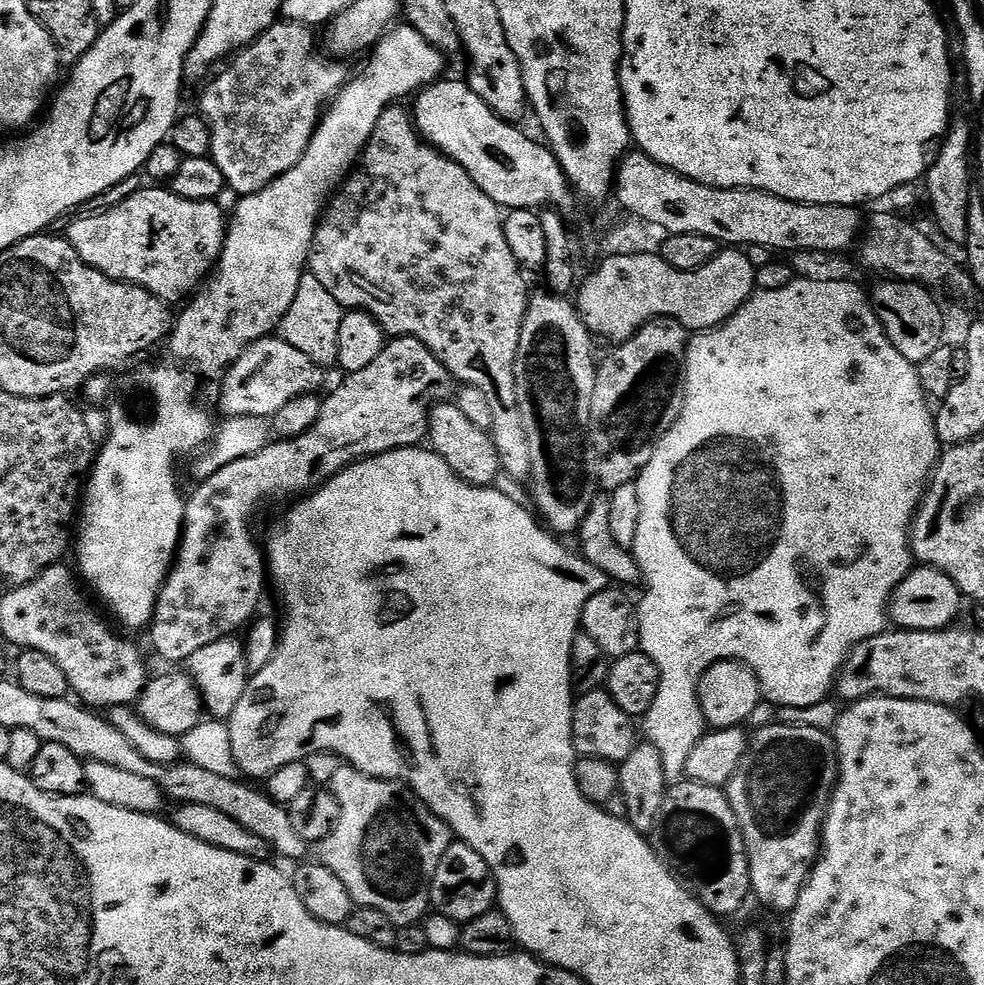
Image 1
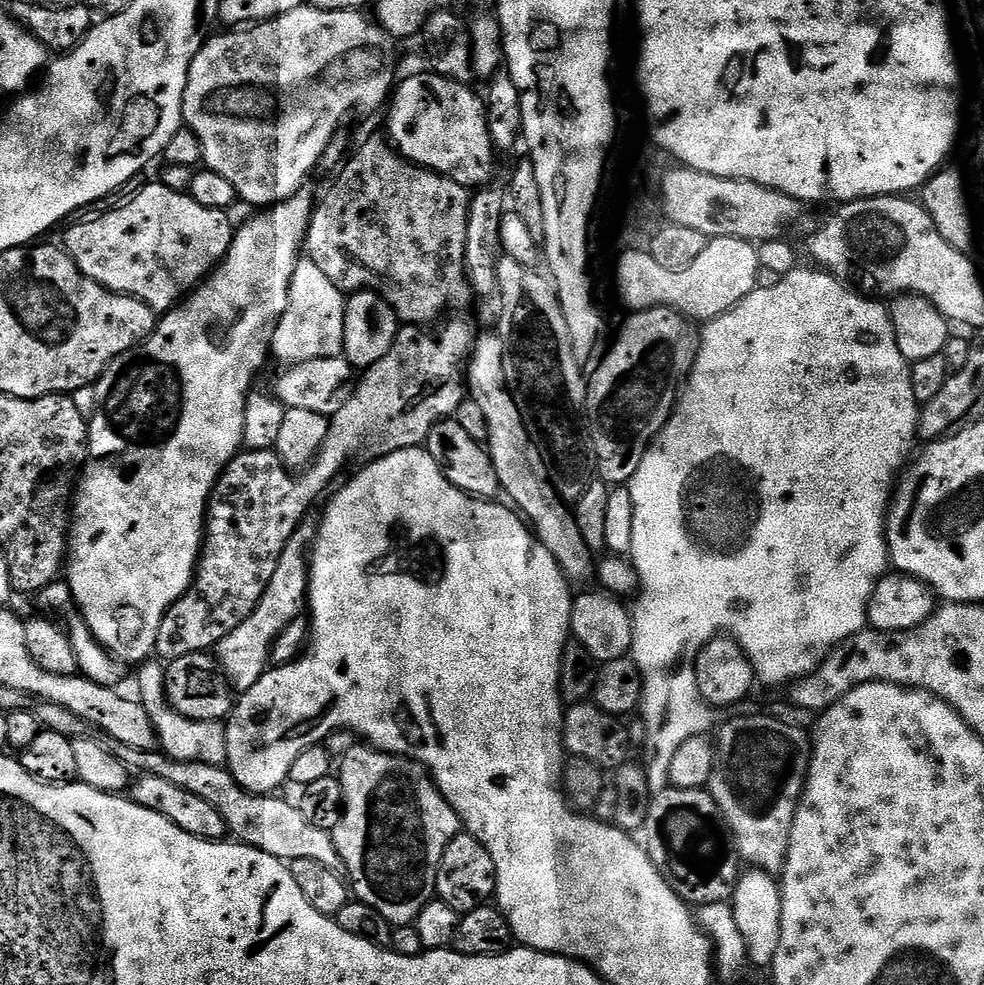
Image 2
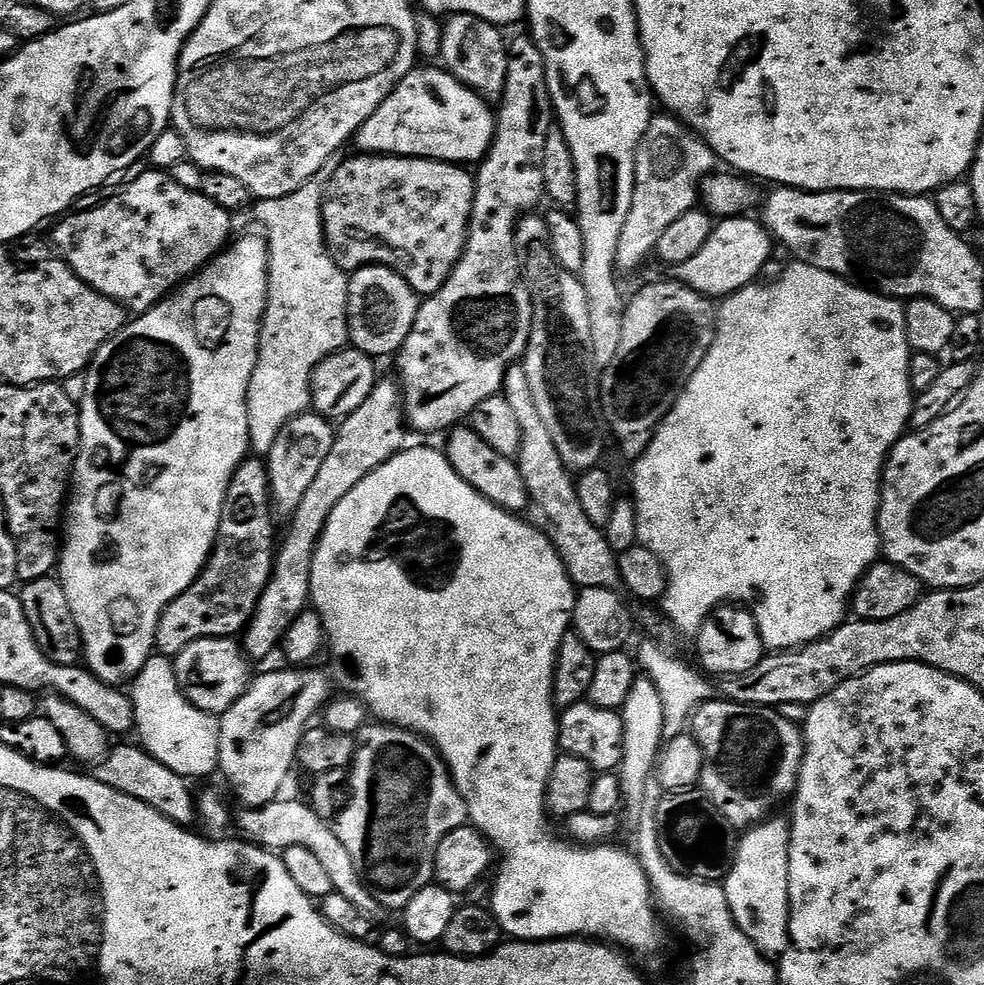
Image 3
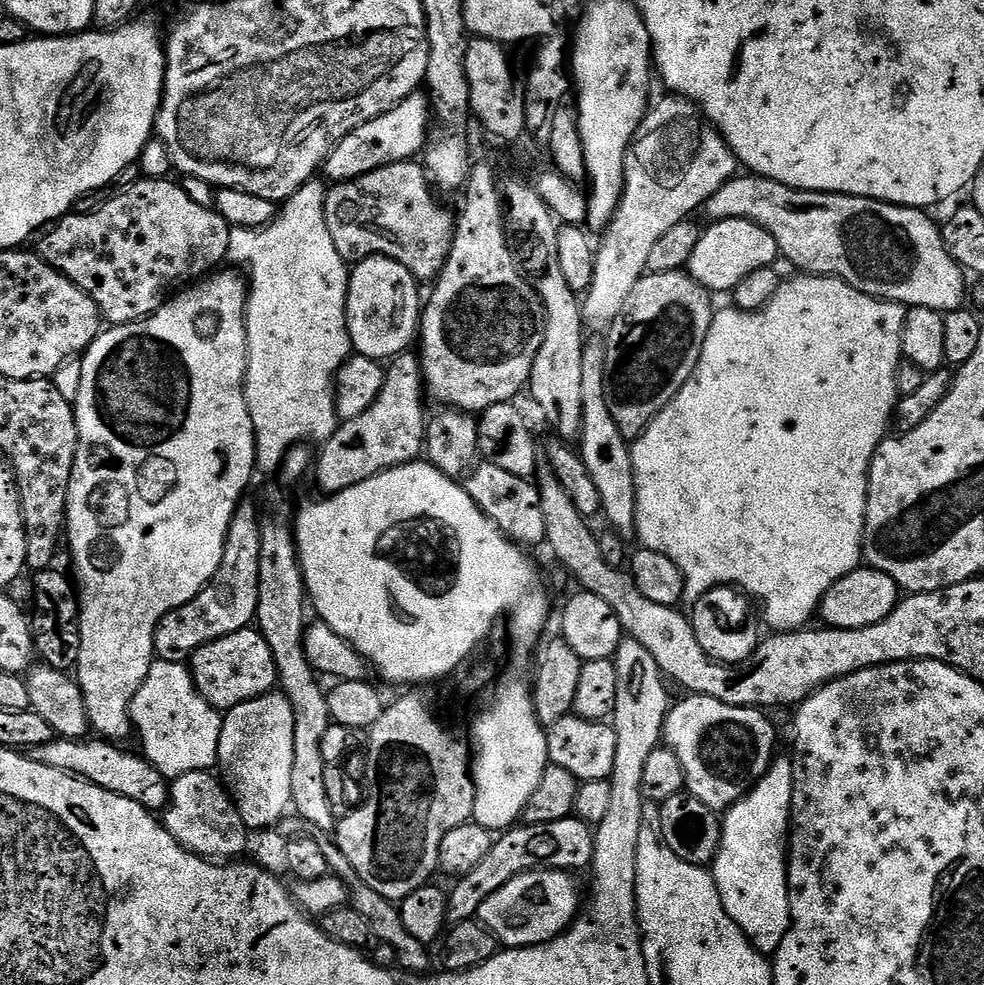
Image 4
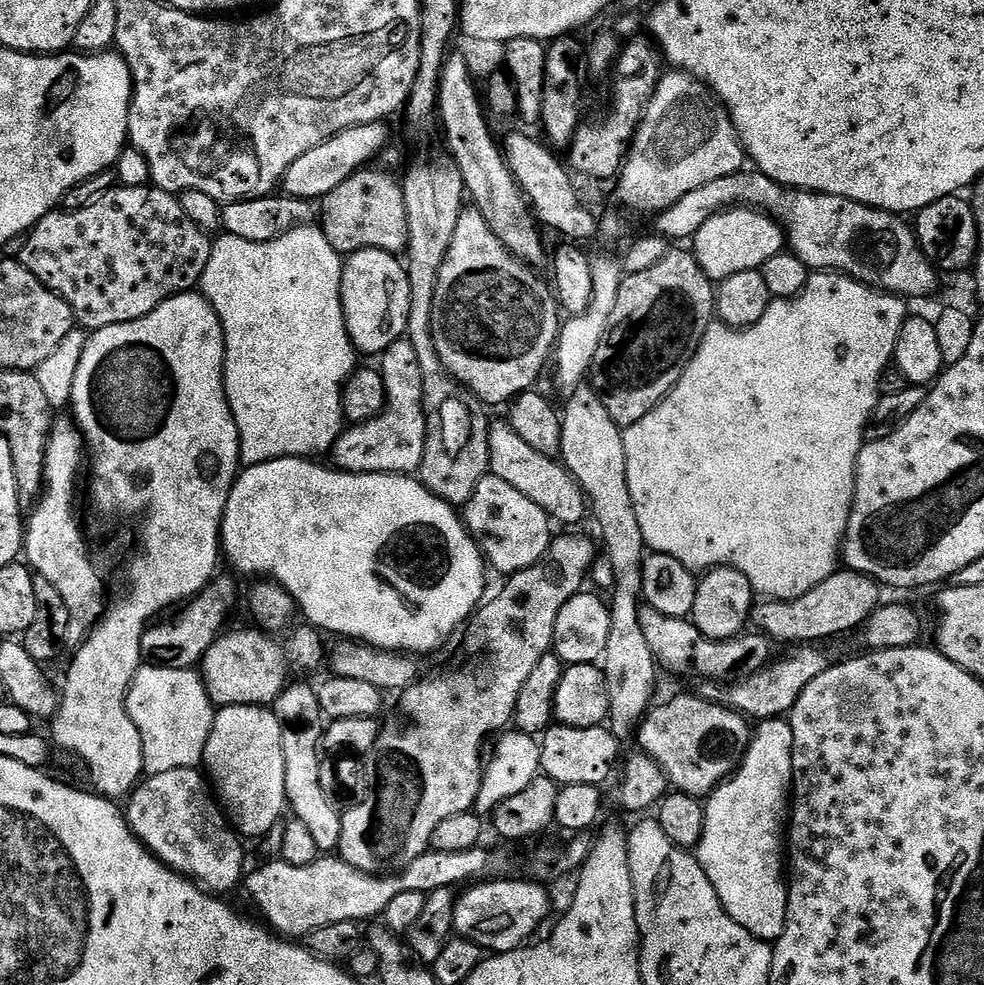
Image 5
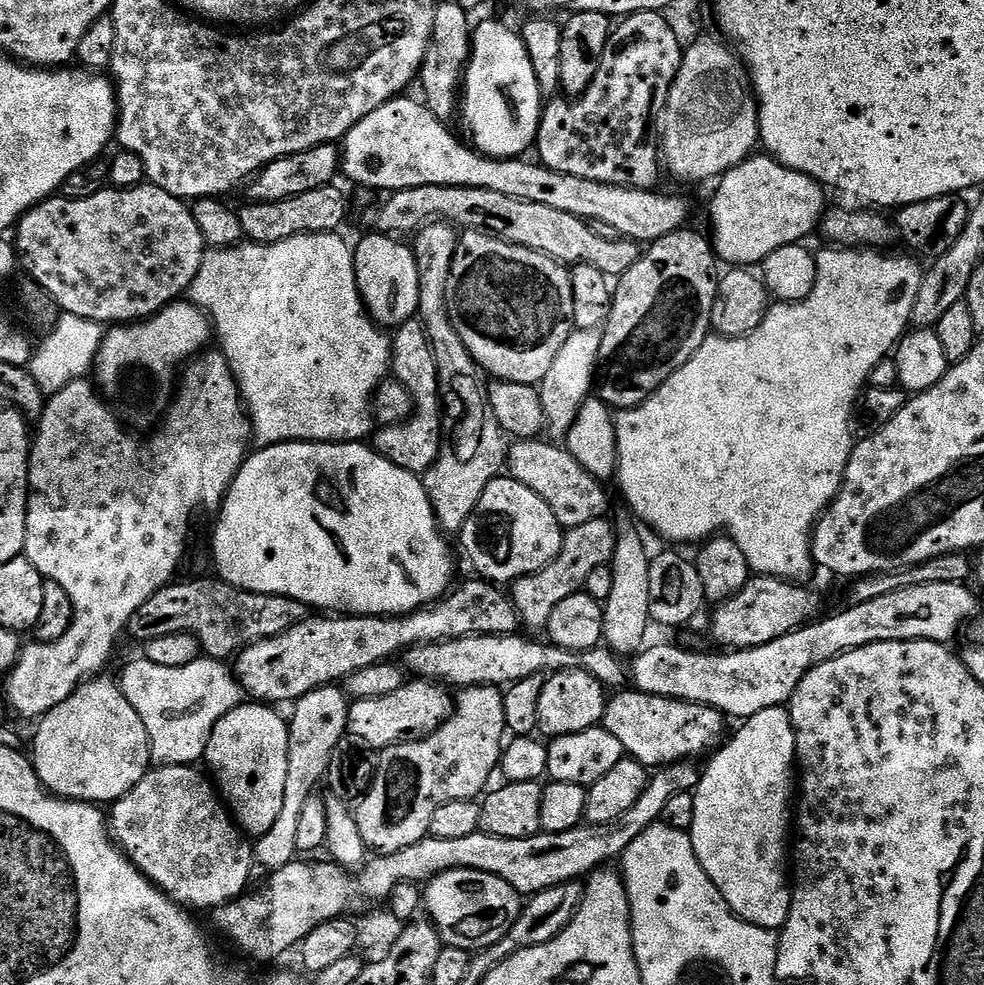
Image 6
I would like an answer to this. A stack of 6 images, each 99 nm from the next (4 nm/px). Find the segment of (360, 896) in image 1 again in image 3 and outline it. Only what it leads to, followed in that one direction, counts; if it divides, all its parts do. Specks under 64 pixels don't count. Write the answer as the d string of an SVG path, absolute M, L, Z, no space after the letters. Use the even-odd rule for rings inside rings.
M368 722L360 729L354 744L356 749L350 765L348 804L334 821L334 827L338 838L342 838L342 846L346 846L350 858L354 858L354 866L358 866L364 885L370 894L374 894L381 909L403 910L418 890L433 883L440 840L446 838L450 830L458 830L469 823L468 807L452 783L448 765L440 757L439 748L423 736L383 722Z

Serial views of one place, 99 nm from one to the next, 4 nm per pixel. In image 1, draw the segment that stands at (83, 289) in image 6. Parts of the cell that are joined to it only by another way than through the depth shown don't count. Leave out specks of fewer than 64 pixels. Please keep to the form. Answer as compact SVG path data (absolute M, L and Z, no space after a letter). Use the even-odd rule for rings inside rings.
M144 186L118 206L93 216L84 214L81 217L81 220L69 226L66 239L84 263L106 274L111 280L137 284L165 302L183 301L191 297L209 279L224 249L226 213L211 200L178 198L164 186Z

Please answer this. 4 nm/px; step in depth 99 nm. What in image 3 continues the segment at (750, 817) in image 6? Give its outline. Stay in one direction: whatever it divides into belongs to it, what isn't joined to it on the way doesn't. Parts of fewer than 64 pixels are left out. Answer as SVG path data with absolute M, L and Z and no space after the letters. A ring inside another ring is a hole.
M769 818L755 825L739 837L734 848L732 869L722 881L734 922L754 942L754 946L769 958L779 958L788 949L788 919L790 918L790 878L788 877L788 837L790 824L787 819Z

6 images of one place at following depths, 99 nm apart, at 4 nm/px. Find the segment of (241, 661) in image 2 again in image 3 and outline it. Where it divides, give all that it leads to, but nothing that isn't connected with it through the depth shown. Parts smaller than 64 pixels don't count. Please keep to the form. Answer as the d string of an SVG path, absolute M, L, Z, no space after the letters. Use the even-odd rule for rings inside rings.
M377 379L370 398L366 398L366 402L362 402L354 414L339 421L336 441L334 446L330 446L326 463L318 469L314 483L310 485L310 490L306 490L301 505L290 518L292 529L285 538L283 535L279 543L272 565L272 578L258 602L256 615L242 636L242 647L249 661L264 660L275 648L277 651L290 626L309 607L312 599L312 563L334 506L338 506L338 502L342 502L342 498L346 498L346 494L350 494L350 490L354 490L362 478L405 451L404 439L407 436L410 436L410 432L406 427L404 393L399 383L395 379Z

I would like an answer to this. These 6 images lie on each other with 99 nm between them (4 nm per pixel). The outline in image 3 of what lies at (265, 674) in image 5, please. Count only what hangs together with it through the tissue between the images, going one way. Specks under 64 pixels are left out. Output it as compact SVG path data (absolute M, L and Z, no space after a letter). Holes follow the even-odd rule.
M223 636L190 642L186 650L177 654L174 663L181 694L194 706L198 706L198 710L209 712L217 718L223 716L244 697L244 693L248 691L248 686L254 679L253 665L241 641L236 638Z

